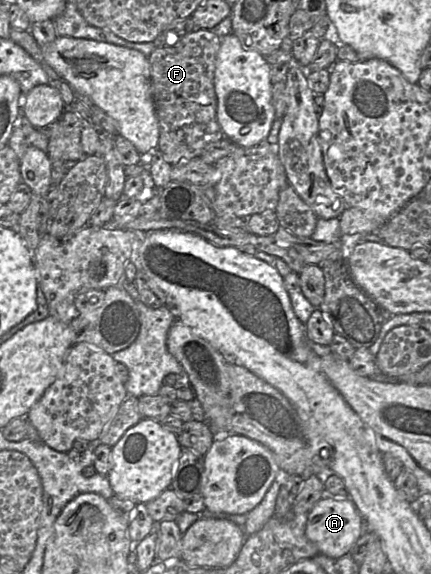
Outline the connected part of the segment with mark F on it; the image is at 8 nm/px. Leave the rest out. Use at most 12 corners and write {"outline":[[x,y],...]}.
{"outline":[[198,28],[148,57],[158,148],[172,166],[225,138],[220,38]]}

